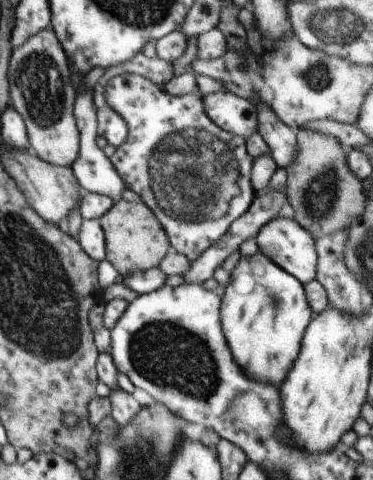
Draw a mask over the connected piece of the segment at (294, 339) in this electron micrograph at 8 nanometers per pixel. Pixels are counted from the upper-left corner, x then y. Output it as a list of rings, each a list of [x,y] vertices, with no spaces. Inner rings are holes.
[[[258,250],[254,256],[241,256],[228,285],[220,291],[222,331],[226,334],[234,360],[250,378],[281,385],[292,362],[298,357],[306,328],[314,318],[306,301],[304,286]]]

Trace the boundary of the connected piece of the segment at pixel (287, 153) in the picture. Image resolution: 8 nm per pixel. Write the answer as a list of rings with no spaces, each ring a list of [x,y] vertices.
[[[265,102],[254,106],[257,109],[257,134],[266,142],[278,168],[288,167],[297,154],[296,131],[283,124]]]

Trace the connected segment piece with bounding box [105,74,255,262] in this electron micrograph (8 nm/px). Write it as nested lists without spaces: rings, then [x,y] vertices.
[[[126,74],[118,77],[113,77],[105,93],[108,105],[126,122],[128,135],[126,141],[116,147],[116,152],[109,158],[118,172],[126,187],[142,198],[142,201],[152,210],[152,213],[157,217],[162,228],[166,232],[168,241],[171,247],[178,253],[184,254],[191,262],[197,260],[204,250],[207,250],[211,245],[214,245],[228,230],[231,223],[240,216],[246,213],[254,199],[254,190],[251,186],[251,169],[254,158],[248,155],[245,140],[241,137],[229,134],[227,131],[221,130],[210,118],[205,114],[203,96],[197,88],[184,96],[171,96],[166,92],[163,86],[153,84],[141,75]]]

